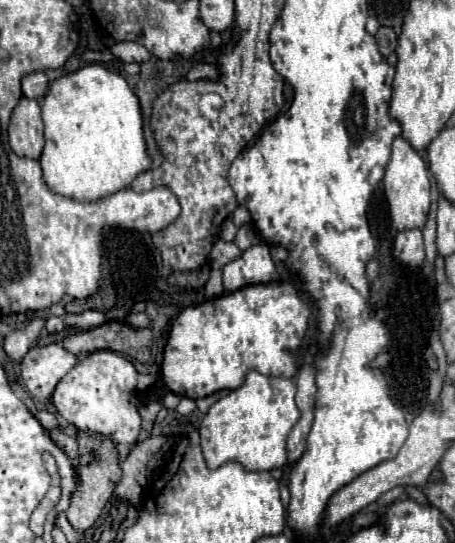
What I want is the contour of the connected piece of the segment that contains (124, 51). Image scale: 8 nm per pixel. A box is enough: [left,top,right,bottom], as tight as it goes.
[111,41,151,63]

